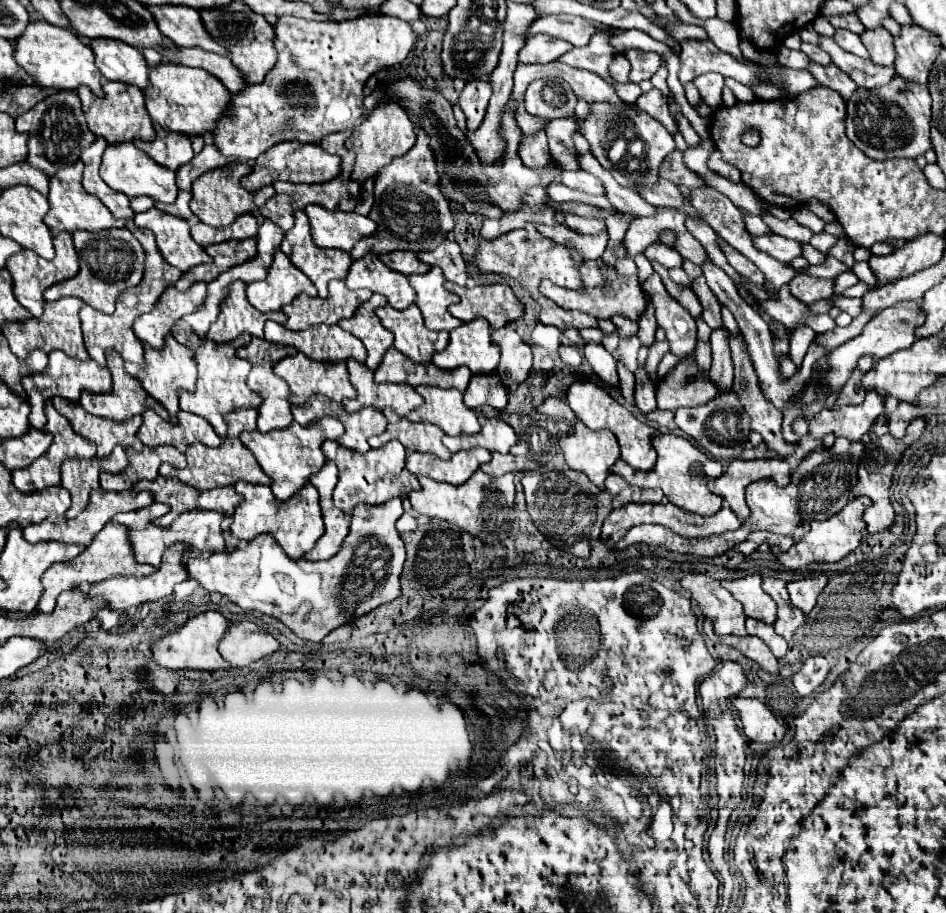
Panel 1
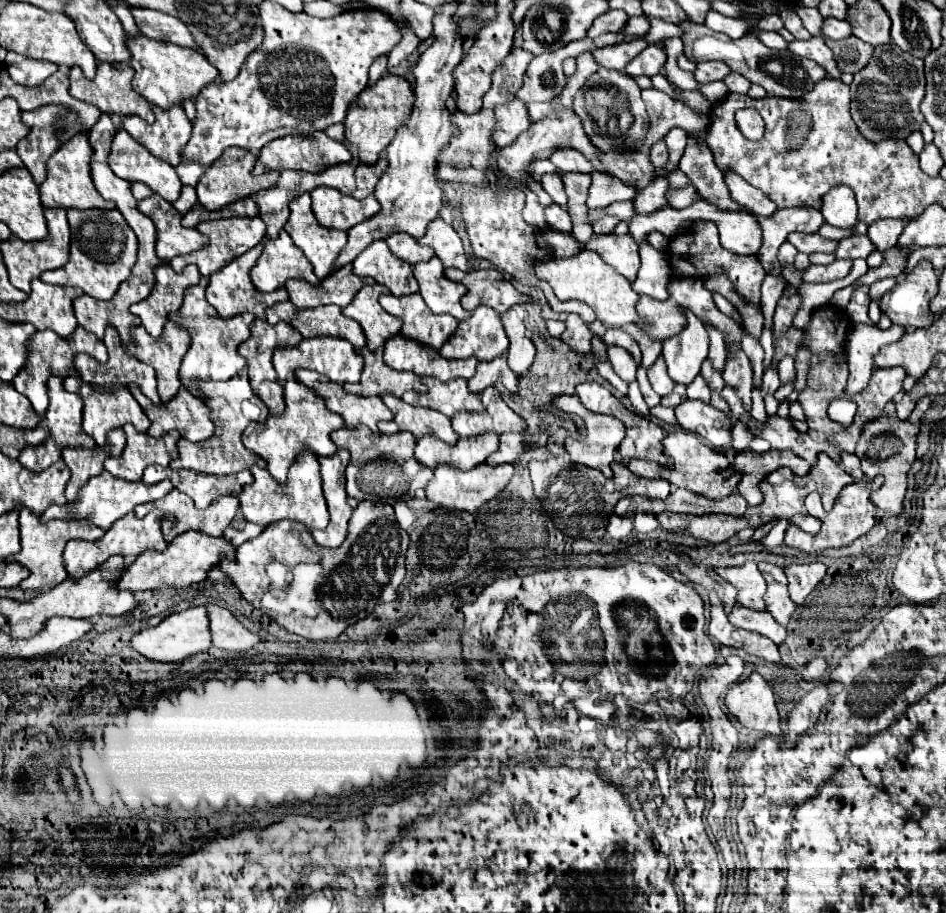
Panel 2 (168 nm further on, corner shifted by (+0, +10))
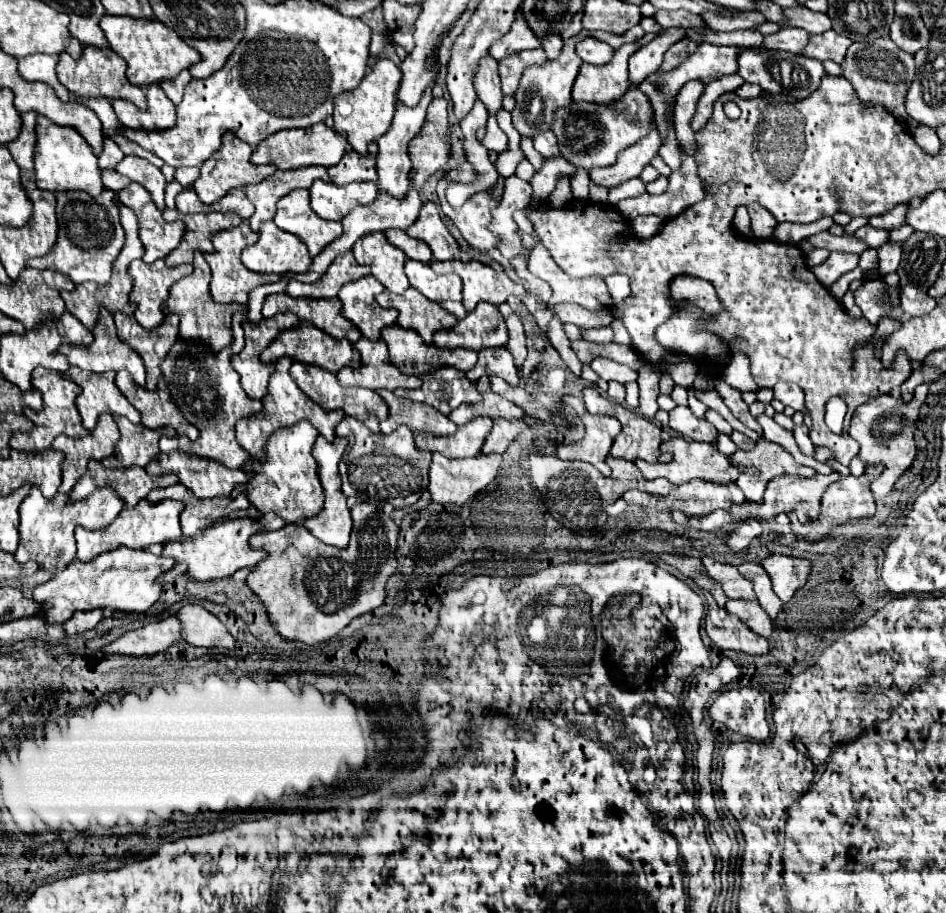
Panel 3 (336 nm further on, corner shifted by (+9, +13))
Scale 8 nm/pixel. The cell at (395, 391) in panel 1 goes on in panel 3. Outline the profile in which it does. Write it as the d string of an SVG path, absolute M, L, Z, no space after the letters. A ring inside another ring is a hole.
M363 338L357 342L357 346L359 344L371 346L371 348L363 350L365 352L363 358L367 358L367 360L361 360L361 368L357 368L357 370L345 368L337 374L337 378L343 386L367 386L373 390L379 390L379 388L395 390L395 388L417 388L417 386L421 386L419 376L401 374L401 370L397 370L397 366L393 366L389 362L389 356L386 354L388 352L387 346L383 340Z

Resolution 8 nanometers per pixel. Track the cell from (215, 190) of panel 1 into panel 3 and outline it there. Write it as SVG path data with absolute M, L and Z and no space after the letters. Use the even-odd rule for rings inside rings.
M225 132L221 148L209 160L203 162L201 176L193 184L199 200L205 204L213 204L219 198L223 198L231 188L243 188L247 184L257 184L277 170L275 166L255 166L249 162L249 158L251 158L251 146L247 142L241 142L241 138L237 138L235 134Z

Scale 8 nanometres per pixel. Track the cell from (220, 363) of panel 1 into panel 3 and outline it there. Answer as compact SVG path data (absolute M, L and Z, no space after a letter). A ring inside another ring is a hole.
M201 252L195 254L193 266L195 266L193 274L181 278L181 282L175 282L175 284L171 286L165 313L168 315L176 314L181 318L181 324L179 324L181 338L185 338L185 340L195 340L195 342L203 342L203 344L207 344L213 352L219 352L221 348L225 348L227 344L231 344L231 322L229 322L229 318L231 318L237 310L243 310L243 312L245 312L245 306L237 306L237 302L231 302L229 306L213 302L213 298L209 298L211 270L209 270L209 264L205 262L205 258L203 258Z

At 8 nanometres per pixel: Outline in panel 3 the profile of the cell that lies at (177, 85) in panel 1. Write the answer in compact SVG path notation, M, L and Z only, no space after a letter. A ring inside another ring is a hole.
M105 14L99 22L109 46L127 62L127 78L131 84L147 86L153 82L175 78L181 70L199 62L201 56L189 44L185 44L173 30L169 30L159 20L149 18L129 18L129 16L113 16Z

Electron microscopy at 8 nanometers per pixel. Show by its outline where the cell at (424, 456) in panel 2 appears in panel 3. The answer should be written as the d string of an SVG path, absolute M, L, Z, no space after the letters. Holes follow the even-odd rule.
M473 418L473 422L459 426L453 436L433 436L415 432L415 444L419 450L441 452L447 458L471 458L481 452L481 446L493 426L491 418Z

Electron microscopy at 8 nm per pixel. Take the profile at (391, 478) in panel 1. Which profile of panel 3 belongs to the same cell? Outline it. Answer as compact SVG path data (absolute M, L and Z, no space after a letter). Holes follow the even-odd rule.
M345 416L337 424L335 432L337 436L345 436L349 440L347 452L339 464L345 496L355 496L357 500L375 504L397 496L407 496L413 492L427 490L431 452L417 450L413 432L407 426L399 426L395 432L385 436L385 434L375 434L365 424Z

